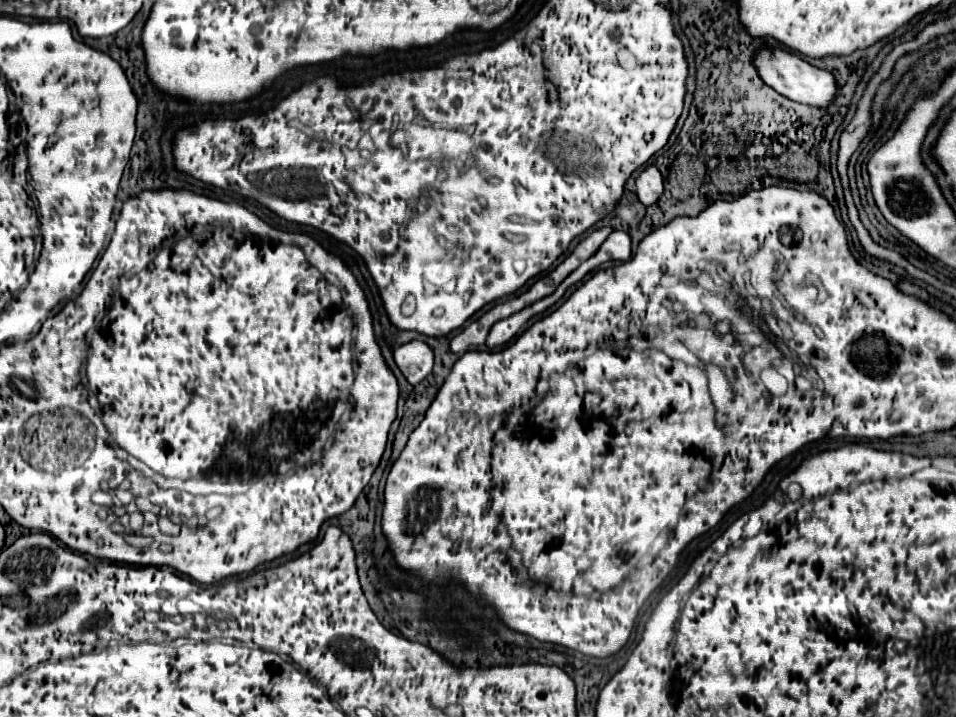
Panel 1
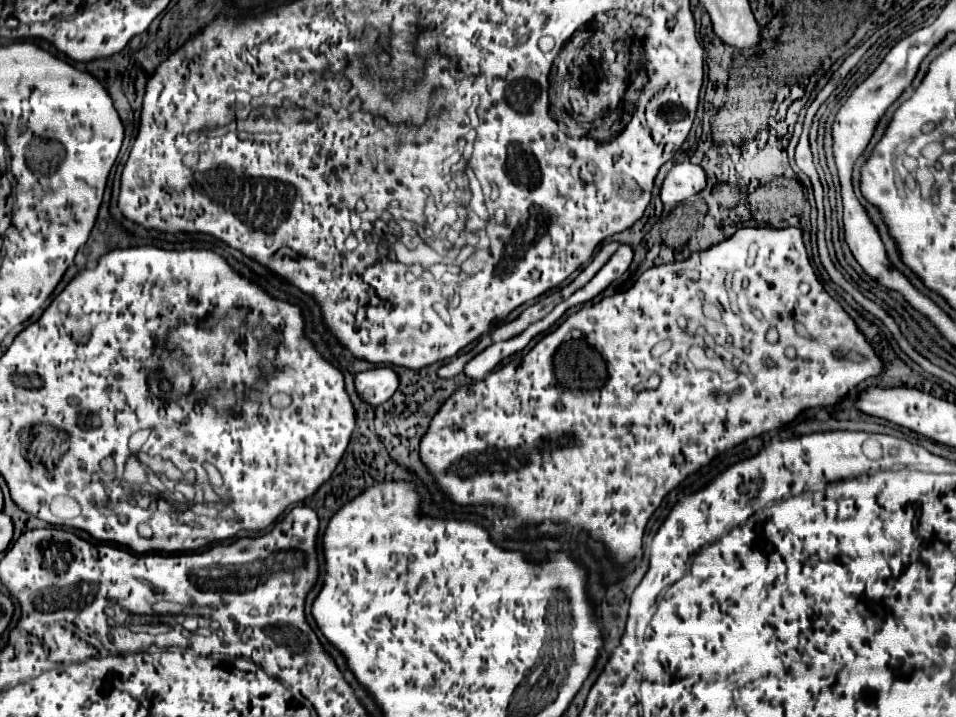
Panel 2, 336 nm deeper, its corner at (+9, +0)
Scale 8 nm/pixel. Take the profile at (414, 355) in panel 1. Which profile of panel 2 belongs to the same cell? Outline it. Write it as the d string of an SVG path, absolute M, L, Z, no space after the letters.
M390 366L370 368L356 374L356 390L368 404L380 406L398 390L398 374Z

